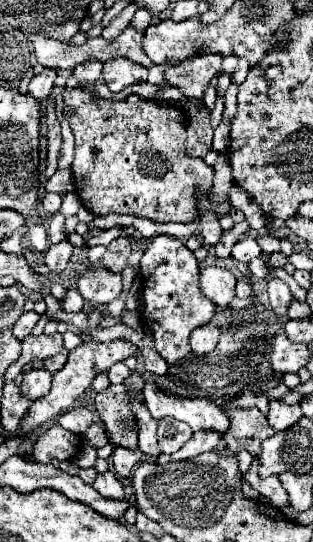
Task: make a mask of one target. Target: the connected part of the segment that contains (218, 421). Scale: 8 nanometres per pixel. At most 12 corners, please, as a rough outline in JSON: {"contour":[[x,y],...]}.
{"contour":[[145,382],[155,420],[173,416],[193,430],[225,434],[229,416],[207,398],[183,398]]}

